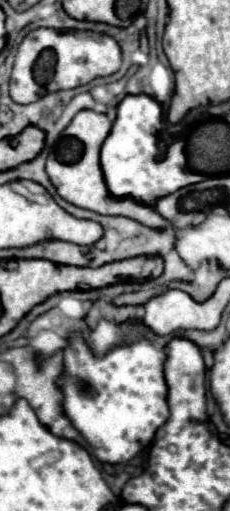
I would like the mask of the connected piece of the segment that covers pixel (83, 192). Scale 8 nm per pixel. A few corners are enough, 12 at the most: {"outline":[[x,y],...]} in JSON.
{"outline":[[78,112],[46,172],[58,194],[98,214],[164,226],[154,206],[108,192],[106,114]]}

